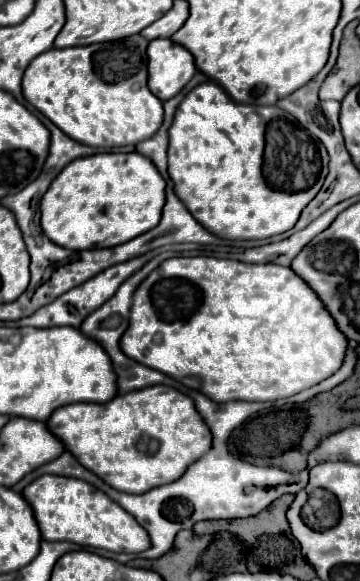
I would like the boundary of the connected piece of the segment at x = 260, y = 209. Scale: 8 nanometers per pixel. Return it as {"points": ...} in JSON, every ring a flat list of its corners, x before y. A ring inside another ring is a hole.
{"points":[[204,82,185,96,176,110,168,136,170,136,167,151,168,174,174,182,176,196,180,196,180,200,186,204,192,216,196,216,196,220,200,220,200,224,204,224,208,232,220,238,260,240,290,230,300,218,300,212,306,208,312,196,318,194,324,182,322,162,314,138,308,136,306,130,298,128,290,114,276,106,256,106,256,104,252,106,232,102,228,94,214,82]]}

